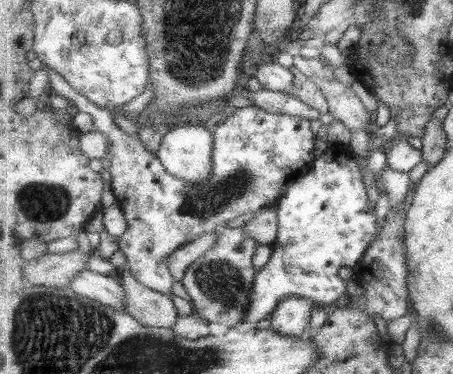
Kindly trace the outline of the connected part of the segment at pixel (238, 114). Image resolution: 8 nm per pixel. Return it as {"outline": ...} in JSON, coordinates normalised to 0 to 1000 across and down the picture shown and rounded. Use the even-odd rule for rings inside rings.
{"outline":[[[82,182],[73,187],[77,201],[110,201],[119,241],[155,267],[174,297],[199,302],[210,326],[210,348],[230,353],[243,369],[243,398],[236,425],[245,436],[241,465],[245,468],[247,519],[256,537],[269,548],[285,615],[278,628],[256,636],[263,668],[276,682],[280,706],[287,711],[291,735],[316,765],[353,781],[364,791],[380,786],[382,743],[371,695],[415,652],[428,650],[439,634],[457,623],[472,623],[494,612],[499,599],[525,578],[552,572],[605,551],[609,540],[631,521],[640,487],[662,479],[667,468],[684,463],[693,449],[693,401],[698,401],[698,358],[684,342],[684,321],[662,310],[634,305],[605,305],[598,297],[578,294],[578,286],[550,281],[528,291],[510,294],[479,334],[472,364],[472,452],[468,473],[442,489],[404,484],[402,479],[371,463],[351,420],[327,406],[322,388],[313,385],[309,364],[287,361],[269,342],[256,337],[249,299],[236,289],[208,278],[185,251],[168,246],[159,227],[137,201],[115,182]]]}

